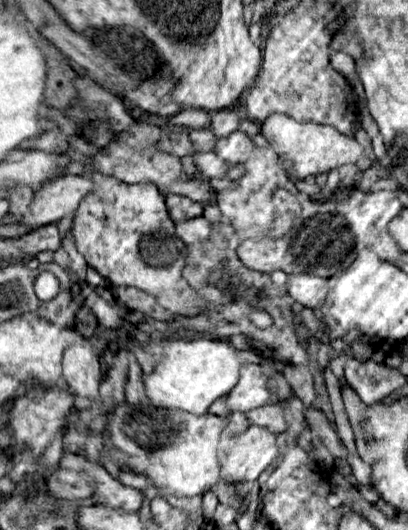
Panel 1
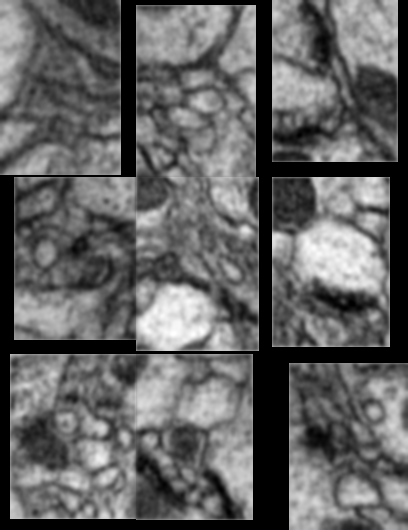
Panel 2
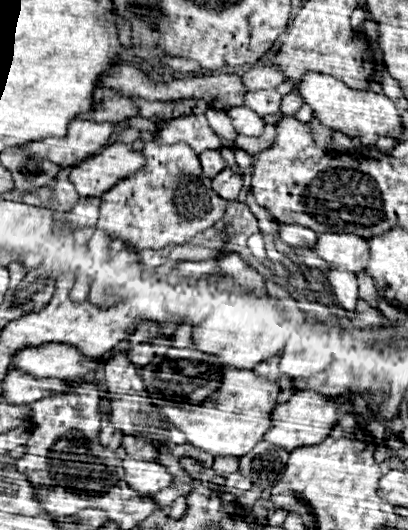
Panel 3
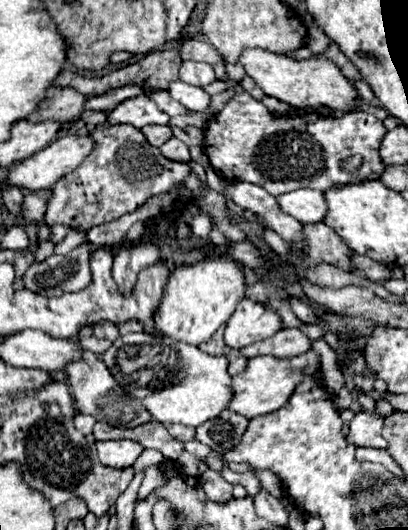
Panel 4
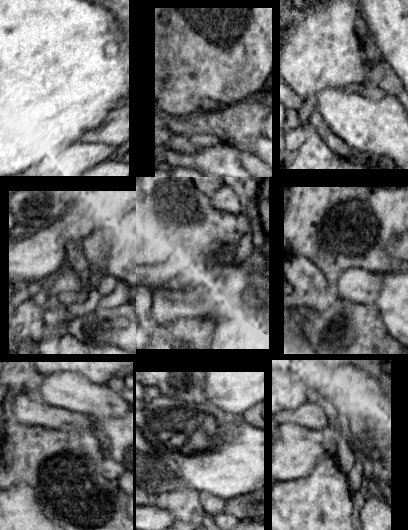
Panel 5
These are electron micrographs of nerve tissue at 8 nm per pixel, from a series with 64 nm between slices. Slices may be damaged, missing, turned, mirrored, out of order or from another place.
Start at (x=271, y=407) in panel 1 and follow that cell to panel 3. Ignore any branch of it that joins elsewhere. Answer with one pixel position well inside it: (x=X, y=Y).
(x=337, y=380)

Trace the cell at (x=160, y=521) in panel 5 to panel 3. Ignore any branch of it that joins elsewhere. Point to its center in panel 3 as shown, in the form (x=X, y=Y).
(x=147, y=477)

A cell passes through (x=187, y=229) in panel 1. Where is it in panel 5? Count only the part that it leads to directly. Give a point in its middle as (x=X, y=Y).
(x=227, y=201)

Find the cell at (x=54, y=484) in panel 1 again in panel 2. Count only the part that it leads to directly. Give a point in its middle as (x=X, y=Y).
(x=67, y=421)

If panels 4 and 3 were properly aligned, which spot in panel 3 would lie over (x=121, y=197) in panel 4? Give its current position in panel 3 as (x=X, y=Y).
(x=172, y=225)

